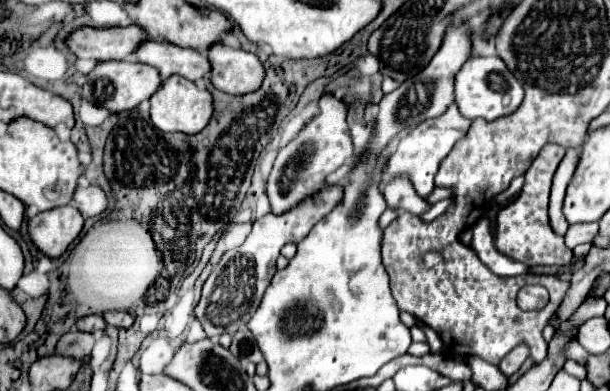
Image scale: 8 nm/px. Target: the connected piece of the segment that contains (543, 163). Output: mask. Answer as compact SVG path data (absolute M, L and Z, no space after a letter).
M547 143L537 159L531 163L529 171L525 173L525 185L515 201L511 201L507 207L503 207L497 213L497 227L495 227L495 247L499 253L525 263L527 267L533 265L567 265L573 259L573 253L565 247L563 239L557 237L549 229L547 219L547 203L549 203L549 191L551 181L557 171L557 165L563 157L561 145Z

